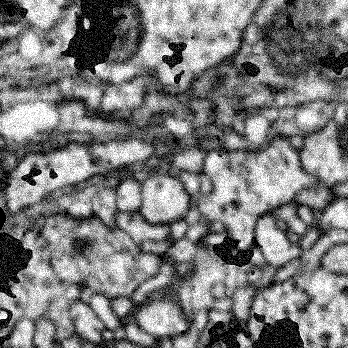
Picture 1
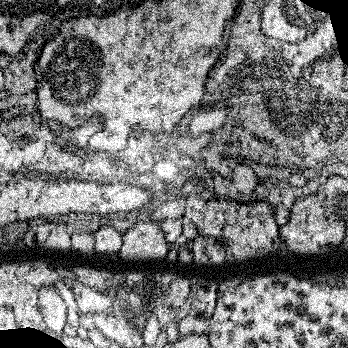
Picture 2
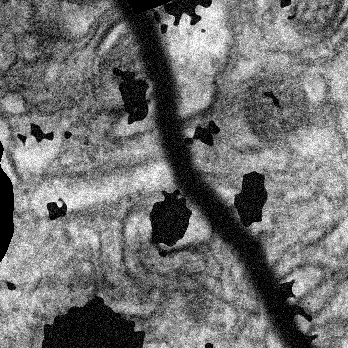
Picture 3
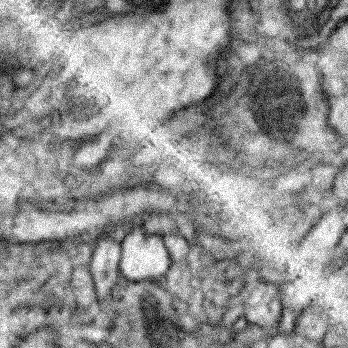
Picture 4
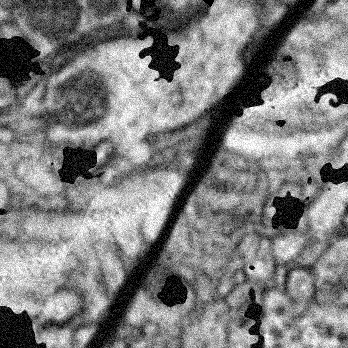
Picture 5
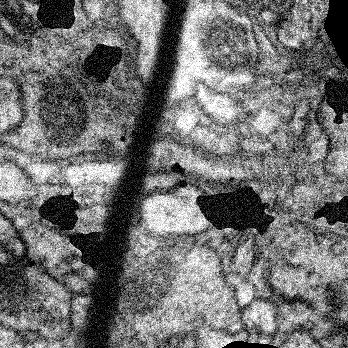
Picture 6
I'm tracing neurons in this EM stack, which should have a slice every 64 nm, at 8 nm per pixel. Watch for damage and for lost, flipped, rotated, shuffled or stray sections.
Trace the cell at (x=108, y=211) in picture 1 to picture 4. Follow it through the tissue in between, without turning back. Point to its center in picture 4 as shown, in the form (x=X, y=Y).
(x=82, y=284)

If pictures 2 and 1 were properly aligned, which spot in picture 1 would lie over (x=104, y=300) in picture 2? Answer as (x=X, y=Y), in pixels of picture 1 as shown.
(x=140, y=301)

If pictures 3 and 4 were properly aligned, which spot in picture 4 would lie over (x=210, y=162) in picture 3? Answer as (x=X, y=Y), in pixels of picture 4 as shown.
(x=214, y=148)

